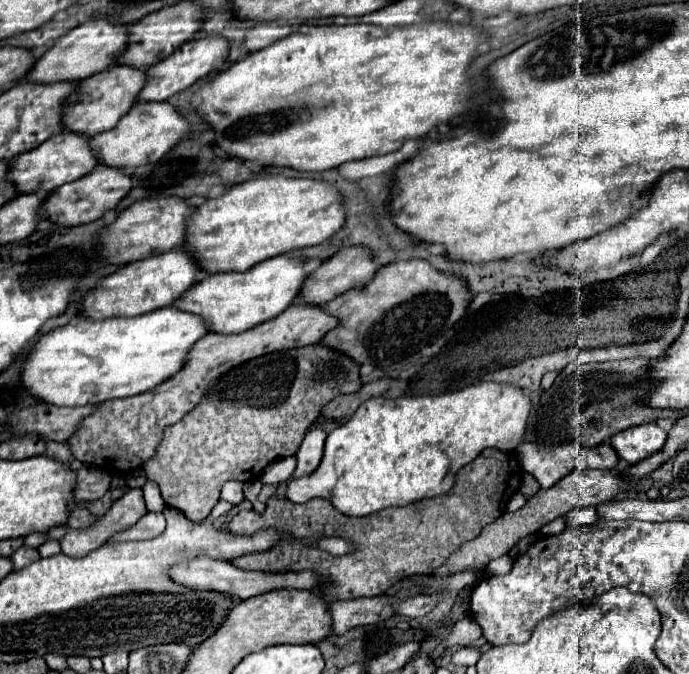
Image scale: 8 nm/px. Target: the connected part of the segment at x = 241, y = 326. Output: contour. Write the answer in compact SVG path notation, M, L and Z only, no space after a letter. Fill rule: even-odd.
M279 255L261 261L243 273L211 273L203 277L203 283L191 287L175 305L183 311L203 315L215 333L241 333L281 315L299 297L305 279L305 257Z

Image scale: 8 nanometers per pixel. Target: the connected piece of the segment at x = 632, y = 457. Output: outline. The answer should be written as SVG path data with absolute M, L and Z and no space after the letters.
M655 423L635 425L611 437L613 449L629 465L635 465L641 459L651 457L665 445L665 441L667 441L667 431L659 429Z

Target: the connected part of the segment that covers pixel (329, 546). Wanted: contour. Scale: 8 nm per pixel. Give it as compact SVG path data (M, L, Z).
M337 537L321 539L321 541L319 541L319 547L323 547L325 551L331 551L333 555L343 555L343 553L351 553L351 551L353 551L351 543L343 541L343 539L337 539Z

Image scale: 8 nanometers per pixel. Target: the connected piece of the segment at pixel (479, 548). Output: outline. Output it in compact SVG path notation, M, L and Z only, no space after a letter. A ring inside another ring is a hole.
M587 469L587 471L573 471L571 475L563 477L563 481L555 483L549 489L541 489L537 491L533 497L527 499L525 507L521 507L519 511L505 511L495 523L487 525L479 537L475 537L473 541L467 541L459 547L459 551L451 553L449 559L435 571L435 577L445 577L445 575L455 575L461 571L479 571L485 569L489 561L507 555L517 543L519 539L539 531L543 525L551 523L557 517L567 515L573 509L585 507L585 505L601 505L605 501L611 501L621 489L627 489L629 485L623 481L619 471L599 471L599 469Z

